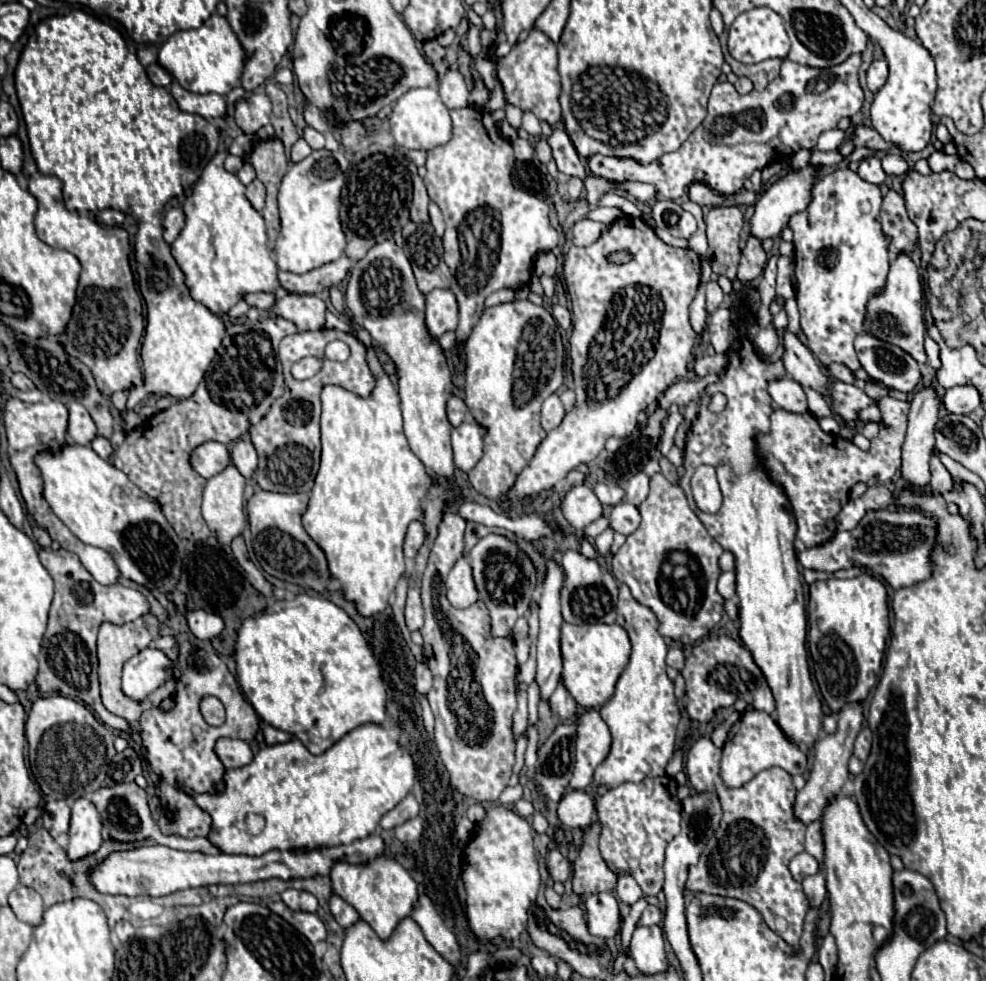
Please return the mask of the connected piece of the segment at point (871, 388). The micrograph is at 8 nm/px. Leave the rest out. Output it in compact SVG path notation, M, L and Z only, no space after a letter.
M874 380L867 382L864 391L872 399L879 400L889 394L889 389L882 383Z

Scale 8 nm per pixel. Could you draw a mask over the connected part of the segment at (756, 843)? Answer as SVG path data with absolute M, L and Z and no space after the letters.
M700 737L688 751L686 775L696 793L714 793L722 805L722 821L712 839L706 843L700 861L690 867L686 889L698 893L712 893L736 897L758 909L766 925L778 933L788 945L798 945L804 917L808 911L802 885L790 877L788 863L794 855L804 851L804 831L792 817L796 789L792 777L778 767L758 773L740 789L726 789L718 781L718 761L722 749L714 747L710 739Z

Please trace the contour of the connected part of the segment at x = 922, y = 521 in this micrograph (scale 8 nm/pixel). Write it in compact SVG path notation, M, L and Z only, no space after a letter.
M878 511L868 513L856 529L838 531L838 539L834 537L826 545L818 549L798 551L796 557L804 569L834 573L838 569L850 569L854 565L866 567L878 575L882 575L894 589L914 585L932 575L932 549L938 537L938 523L934 517L922 511Z

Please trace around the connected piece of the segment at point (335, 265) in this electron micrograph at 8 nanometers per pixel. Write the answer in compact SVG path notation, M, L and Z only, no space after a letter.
M344 255L338 261L312 269L310 273L304 273L304 275L278 273L278 279L280 279L280 285L290 293L316 295L316 293L322 293L322 291L338 285L340 281L344 281L350 267L352 267L352 261Z

